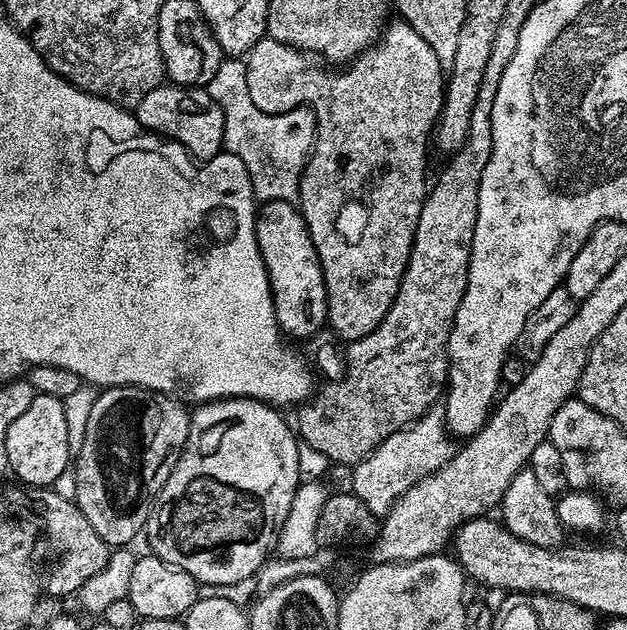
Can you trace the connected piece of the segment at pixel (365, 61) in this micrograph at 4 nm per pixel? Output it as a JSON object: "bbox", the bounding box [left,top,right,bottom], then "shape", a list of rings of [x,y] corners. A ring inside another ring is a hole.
{"bbox":[244,19,446,343],"shape":[[[403,19],[389,20],[376,44],[359,57],[354,58],[352,62],[345,64],[339,71],[332,71],[336,73],[327,73],[326,70],[311,65],[308,62],[311,60],[307,56],[297,55],[297,53],[298,50],[294,47],[278,43],[273,37],[266,35],[246,55],[244,61],[246,87],[250,91],[250,99],[264,113],[273,112],[274,107],[310,107],[316,115],[316,143],[312,147],[312,153],[308,157],[307,163],[304,164],[304,173],[300,177],[298,208],[310,231],[310,239],[316,248],[320,266],[324,269],[324,286],[328,292],[327,324],[337,338],[349,343],[360,340],[377,329],[398,295],[400,280],[412,255],[412,240],[416,234],[420,212],[430,188],[430,181],[424,178],[424,172],[428,169],[428,143],[430,147],[430,134],[440,120],[440,108],[444,105],[446,77],[438,63],[438,55],[434,55],[434,51],[430,51],[430,43],[426,43],[426,39],[422,39],[422,35],[418,35],[418,31],[414,31],[414,27],[410,27],[408,22]],[[276,57],[292,57],[288,61],[289,69],[284,65],[276,65]]]}

